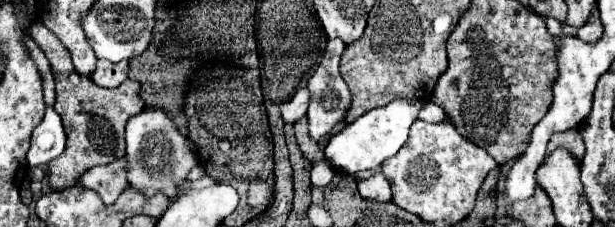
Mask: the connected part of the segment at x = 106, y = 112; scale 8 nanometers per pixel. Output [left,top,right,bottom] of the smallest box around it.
[28,21,144,191]

